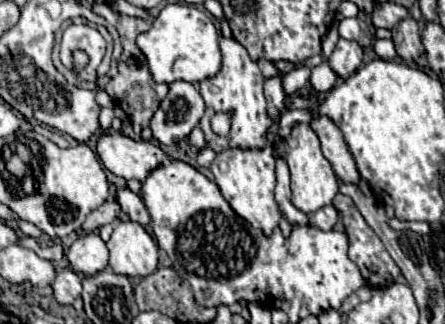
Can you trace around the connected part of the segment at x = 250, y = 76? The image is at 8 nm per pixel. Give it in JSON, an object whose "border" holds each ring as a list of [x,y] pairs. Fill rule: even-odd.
{"border":[[[220,38],[220,52],[222,52],[222,68],[214,78],[206,78],[200,82],[200,94],[206,102],[206,112],[200,120],[200,128],[206,136],[206,146],[214,152],[230,150],[230,148],[264,148],[268,144],[266,132],[272,124],[272,118],[266,112],[266,98],[262,94],[264,76],[258,64],[248,56],[246,48],[242,48],[234,38]],[[218,112],[232,114],[230,118],[230,132],[226,136],[218,136],[210,128],[210,118]]]}

